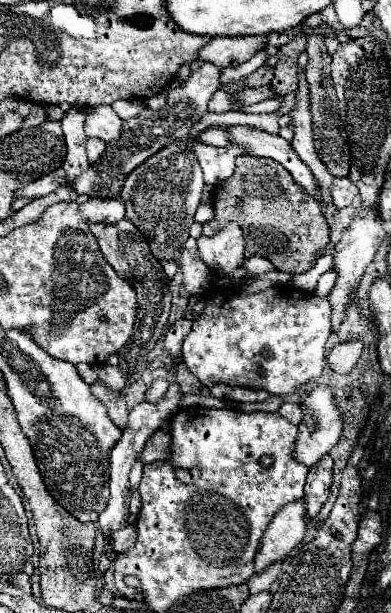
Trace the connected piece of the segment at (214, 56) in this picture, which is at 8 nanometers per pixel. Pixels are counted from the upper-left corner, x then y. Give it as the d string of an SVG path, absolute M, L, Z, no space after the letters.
M215 37L197 53L197 61L209 61L219 69L235 67L251 59L263 43L265 37Z

